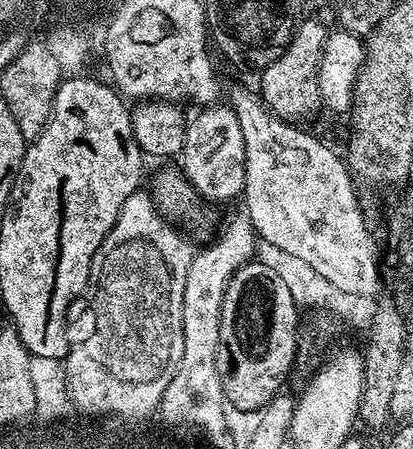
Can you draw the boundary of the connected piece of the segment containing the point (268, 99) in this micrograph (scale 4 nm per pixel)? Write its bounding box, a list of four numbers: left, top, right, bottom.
[258,18,330,121]

